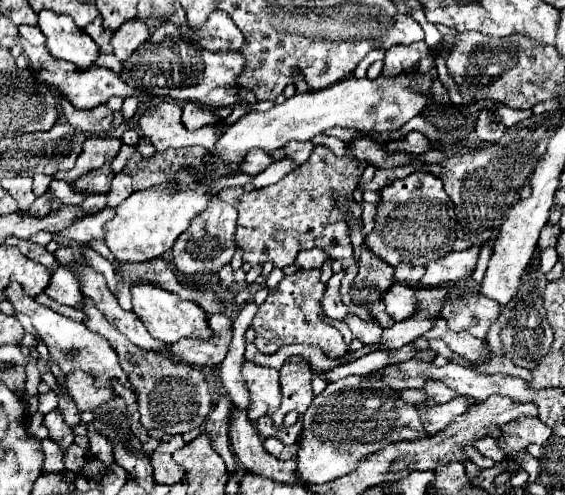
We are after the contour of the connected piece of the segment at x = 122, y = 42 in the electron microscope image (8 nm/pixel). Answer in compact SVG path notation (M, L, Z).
M130 20L126 24L122 24L114 36L112 36L112 46L114 46L114 54L118 56L120 62L124 62L126 58L130 58L130 54L150 38L150 30L142 20Z

